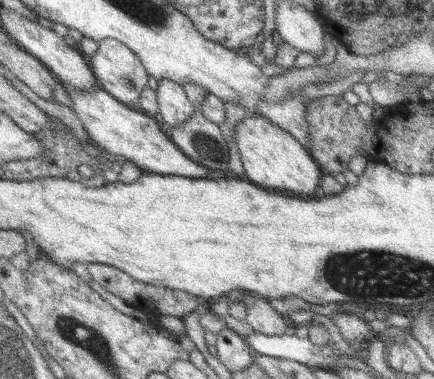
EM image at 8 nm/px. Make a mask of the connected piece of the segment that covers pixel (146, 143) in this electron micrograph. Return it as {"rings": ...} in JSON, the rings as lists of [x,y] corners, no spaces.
{"rings":[[[100,87],[90,88],[88,92],[65,90],[70,99],[70,109],[78,117],[86,136],[102,153],[112,157],[122,156],[126,162],[137,166],[143,173],[162,176],[186,177],[188,179],[212,179],[218,175],[210,173],[183,155],[158,126],[153,117],[147,116],[136,108],[121,104]]]}

